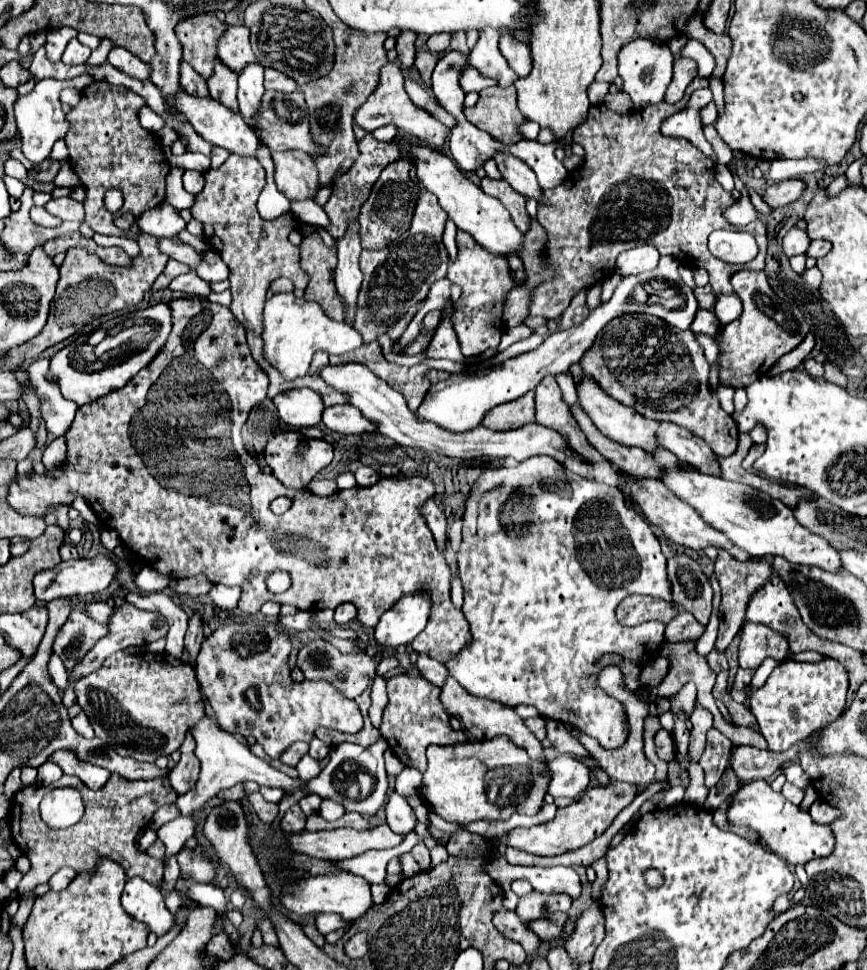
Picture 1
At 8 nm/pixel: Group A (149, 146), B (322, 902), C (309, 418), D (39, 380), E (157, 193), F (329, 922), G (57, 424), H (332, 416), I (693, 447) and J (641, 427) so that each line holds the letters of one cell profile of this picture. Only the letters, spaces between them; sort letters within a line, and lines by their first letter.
A E
B
C
D G
F
H
I
J

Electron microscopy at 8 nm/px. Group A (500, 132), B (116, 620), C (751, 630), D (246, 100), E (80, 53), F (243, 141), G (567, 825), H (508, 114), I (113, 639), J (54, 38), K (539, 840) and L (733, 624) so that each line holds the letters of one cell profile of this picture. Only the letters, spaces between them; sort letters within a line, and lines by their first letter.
A H
B I
C
D
E
F
G K
J
L

